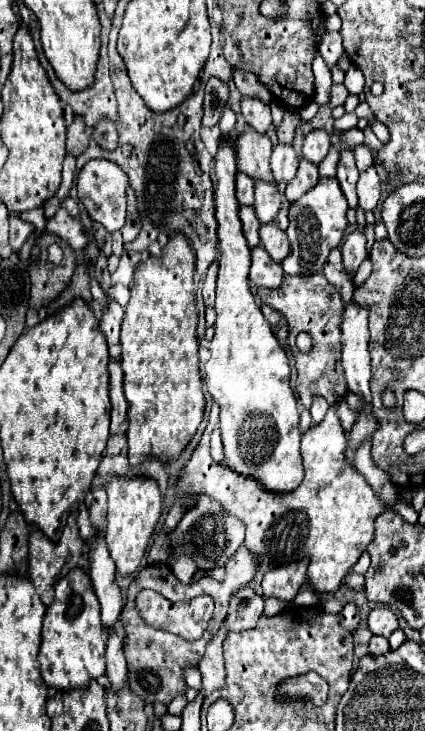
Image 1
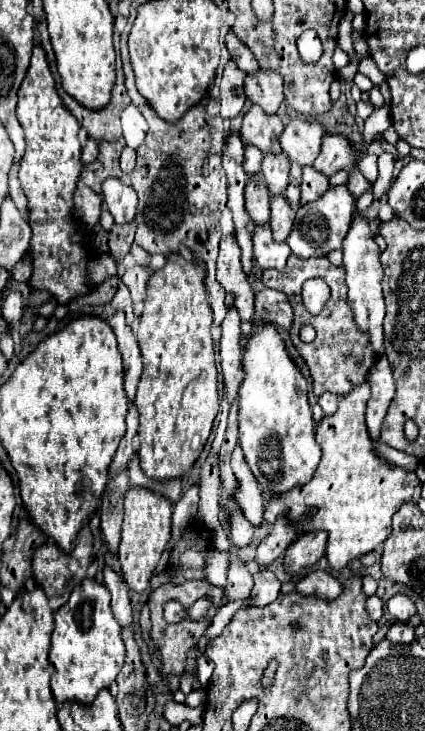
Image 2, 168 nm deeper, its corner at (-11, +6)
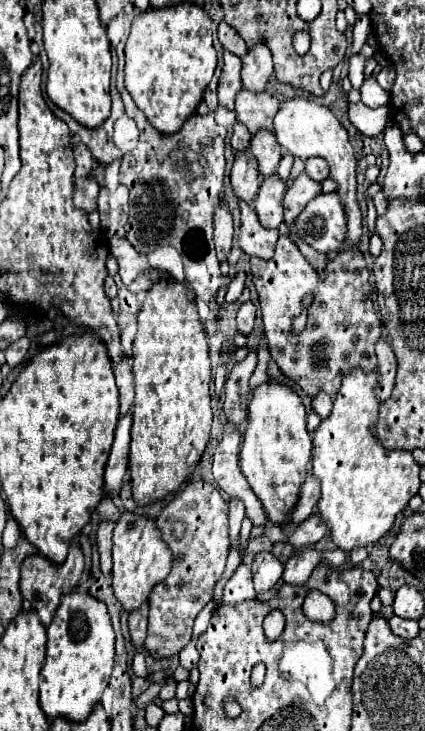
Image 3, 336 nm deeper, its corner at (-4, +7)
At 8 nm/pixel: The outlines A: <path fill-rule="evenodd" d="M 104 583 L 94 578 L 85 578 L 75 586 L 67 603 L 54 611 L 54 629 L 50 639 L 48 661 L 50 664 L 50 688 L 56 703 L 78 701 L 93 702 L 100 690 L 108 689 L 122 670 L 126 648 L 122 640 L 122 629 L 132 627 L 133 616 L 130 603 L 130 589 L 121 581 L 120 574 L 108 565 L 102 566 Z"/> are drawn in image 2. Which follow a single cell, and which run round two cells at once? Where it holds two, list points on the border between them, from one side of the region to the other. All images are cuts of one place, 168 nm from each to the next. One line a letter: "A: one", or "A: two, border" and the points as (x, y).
A: two, border (104, 582), (104, 586), (109, 594), (109, 607), (114, 620), (121, 629)

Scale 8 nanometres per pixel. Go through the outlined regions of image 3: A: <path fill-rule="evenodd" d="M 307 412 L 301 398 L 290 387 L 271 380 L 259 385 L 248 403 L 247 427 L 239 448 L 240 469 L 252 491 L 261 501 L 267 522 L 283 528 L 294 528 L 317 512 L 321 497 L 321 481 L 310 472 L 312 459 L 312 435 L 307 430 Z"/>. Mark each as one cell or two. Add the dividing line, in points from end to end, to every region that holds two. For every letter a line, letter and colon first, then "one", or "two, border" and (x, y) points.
A: two, border (309, 470), (300, 487), (299, 497), (293, 508), (289, 526)

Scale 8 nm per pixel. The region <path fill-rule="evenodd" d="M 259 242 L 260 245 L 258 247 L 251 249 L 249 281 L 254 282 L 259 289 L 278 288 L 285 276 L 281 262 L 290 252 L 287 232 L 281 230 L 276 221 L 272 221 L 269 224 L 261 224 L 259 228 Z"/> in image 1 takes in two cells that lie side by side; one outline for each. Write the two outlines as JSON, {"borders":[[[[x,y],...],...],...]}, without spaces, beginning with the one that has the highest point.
{"borders":[[[[276,221],[260,225],[259,242],[271,256],[271,260],[275,260],[276,263],[281,263],[290,252],[287,232],[281,230]]],[[[259,245],[251,249],[249,281],[259,288],[278,288],[284,279],[281,263],[271,260],[265,248]]]]}

